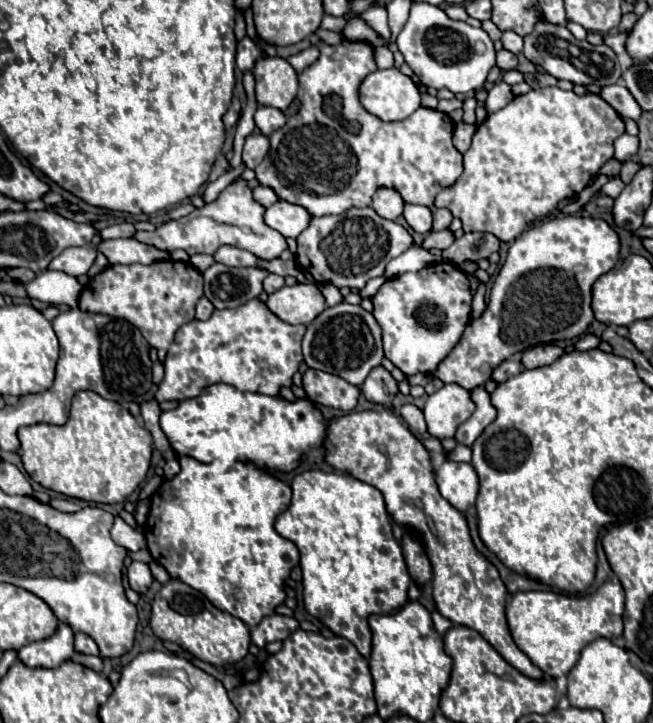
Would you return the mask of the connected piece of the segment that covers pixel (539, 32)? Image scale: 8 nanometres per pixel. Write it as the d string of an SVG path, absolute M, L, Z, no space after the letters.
M538 22L534 26L532 34L528 34L528 38L524 38L522 54L536 66L542 66L550 76L554 76L558 80L570 80L572 84L582 84L582 86L594 84L598 88L604 88L608 84L620 82L620 76L622 76L618 58L612 48L608 48L606 44L592 46L586 40L580 42L570 34L570 30L566 26L558 26L558 24L550 24L550 22Z

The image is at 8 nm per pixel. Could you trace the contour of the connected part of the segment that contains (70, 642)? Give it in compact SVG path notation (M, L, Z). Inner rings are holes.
M60 622L58 630L38 642L30 642L28 646L18 650L18 656L28 666L44 666L44 668L56 668L64 660L72 658L76 654L74 650L74 632L68 624Z

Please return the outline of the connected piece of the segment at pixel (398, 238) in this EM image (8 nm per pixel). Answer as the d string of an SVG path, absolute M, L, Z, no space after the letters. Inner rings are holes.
M352 208L340 216L312 218L296 240L296 260L304 272L308 270L320 284L334 284L336 288L348 286L354 290L364 288L370 278L382 276L386 264L414 244L406 228L378 216L372 208Z

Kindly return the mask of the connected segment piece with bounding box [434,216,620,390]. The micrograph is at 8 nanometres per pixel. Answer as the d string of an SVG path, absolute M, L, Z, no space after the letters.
M562 216L520 234L494 280L484 314L468 324L460 342L440 362L434 376L466 390L482 386L492 370L530 346L580 336L594 320L590 308L592 284L614 268L620 252L616 232L598 218Z

